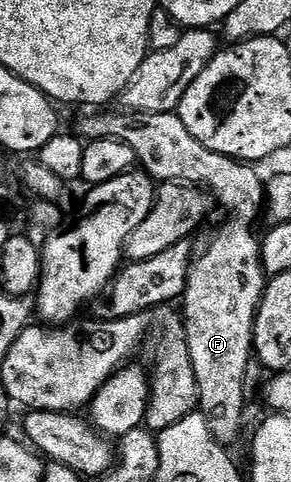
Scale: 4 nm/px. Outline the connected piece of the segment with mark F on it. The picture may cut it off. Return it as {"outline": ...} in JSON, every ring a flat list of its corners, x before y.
{"outline":[[117,108,118,110,107,109,105,112,86,112,82,119,78,122,76,127,77,133,83,139,93,140,95,138,115,138,124,144,128,144,128,148,134,150,134,157,137,165,141,167,145,173,149,174,151,178,157,180,159,183,176,182,179,184,193,184,195,187,201,188,203,191,210,190,209,197,219,202,224,209,230,213,230,219,222,226,222,231,211,240,206,246,206,251,199,253,197,257,191,261,190,275,186,281,186,293,180,299,180,313,182,321,186,323,186,339,188,340,188,352,192,356,192,368,196,368,196,384,198,385,198,405,200,412,206,417,210,424,210,430,218,437,218,441,223,444,231,444,238,438,238,433,242,430,242,405,246,402,246,369,250,366,250,358,252,362,252,351,254,348,254,318,258,314,258,306,262,302,262,294,266,291,266,284,268,275,262,269,262,244,259,235,254,235,253,222,260,218,264,210,264,182,263,179,258,179,258,174,253,165,243,164,233,158,225,158,222,154,212,152,208,148,204,148,204,144,200,144,200,140,196,140,196,136,192,136,192,132,188,132,188,128,184,128,184,120,180,120,177,113,161,114,160,112,136,112,135,110,127,110,125,108]]}

